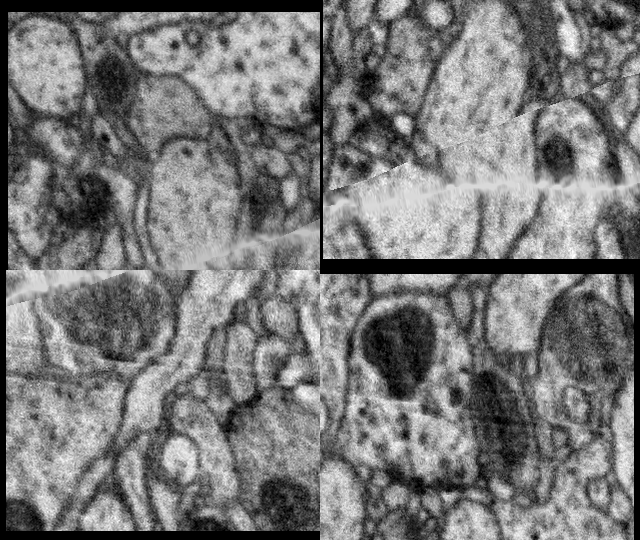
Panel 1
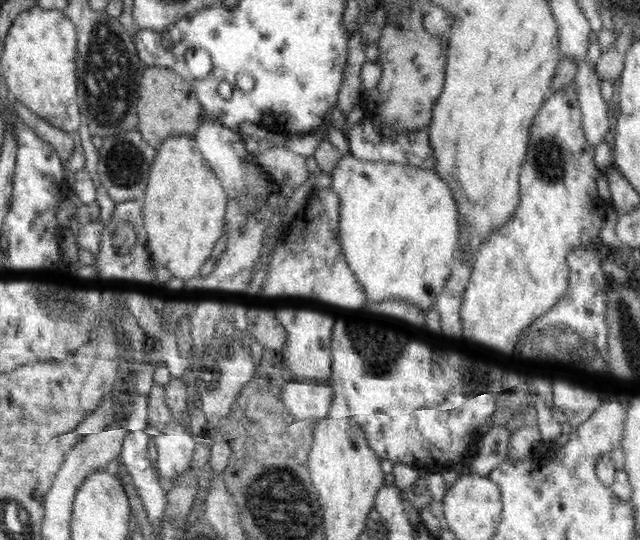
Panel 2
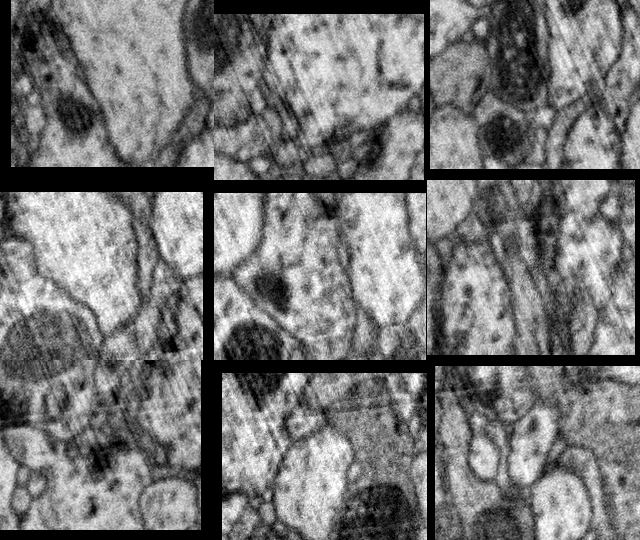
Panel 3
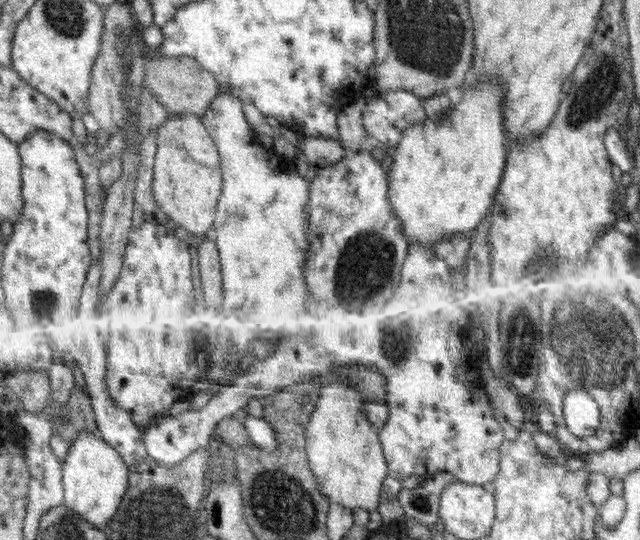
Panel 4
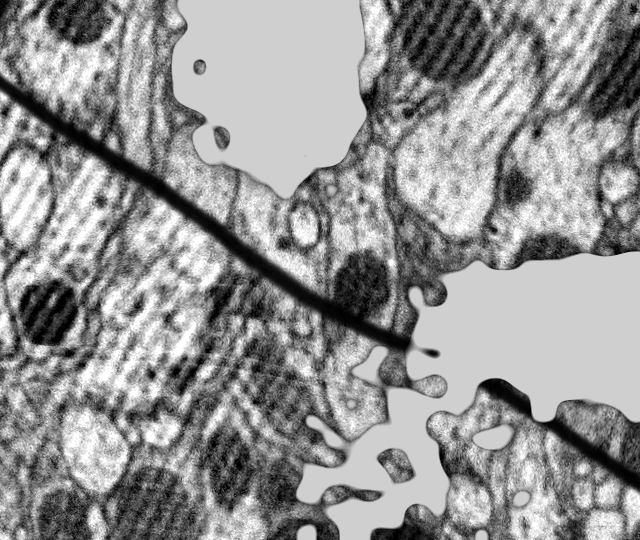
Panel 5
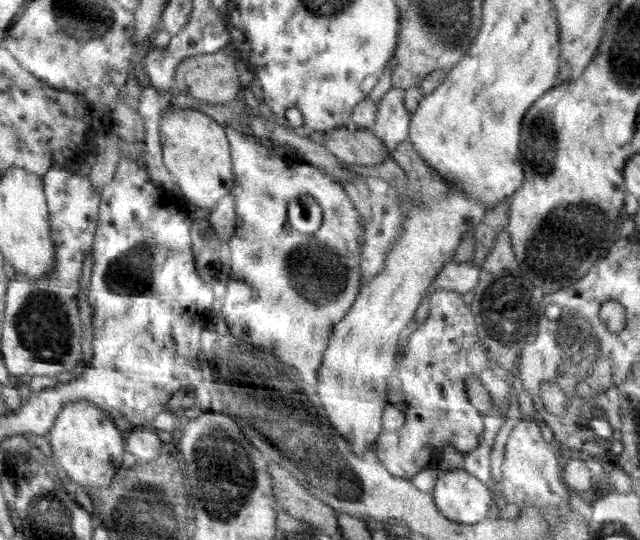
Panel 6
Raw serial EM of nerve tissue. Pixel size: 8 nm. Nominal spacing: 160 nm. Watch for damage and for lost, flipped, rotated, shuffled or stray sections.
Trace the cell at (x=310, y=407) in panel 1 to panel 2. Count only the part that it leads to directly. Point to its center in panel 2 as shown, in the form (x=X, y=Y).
(x=305, y=400)

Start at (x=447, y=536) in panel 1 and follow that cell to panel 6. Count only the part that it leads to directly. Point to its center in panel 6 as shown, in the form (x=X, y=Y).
(x=461, y=497)

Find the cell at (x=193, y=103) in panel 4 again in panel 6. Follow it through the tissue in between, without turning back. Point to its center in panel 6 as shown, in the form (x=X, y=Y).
(x=213, y=78)

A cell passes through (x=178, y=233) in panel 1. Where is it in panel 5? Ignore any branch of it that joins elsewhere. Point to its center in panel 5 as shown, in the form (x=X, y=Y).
(x=199, y=170)

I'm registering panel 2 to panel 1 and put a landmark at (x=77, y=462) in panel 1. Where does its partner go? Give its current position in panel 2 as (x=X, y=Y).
(x=68, y=460)

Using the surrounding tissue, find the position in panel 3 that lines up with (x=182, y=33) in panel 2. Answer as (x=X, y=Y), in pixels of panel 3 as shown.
(x=446, y=10)

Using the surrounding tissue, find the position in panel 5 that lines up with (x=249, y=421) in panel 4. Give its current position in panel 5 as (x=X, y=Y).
(x=251, y=407)

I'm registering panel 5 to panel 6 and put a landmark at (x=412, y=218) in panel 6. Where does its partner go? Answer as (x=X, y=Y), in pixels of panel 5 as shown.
(x=394, y=235)

